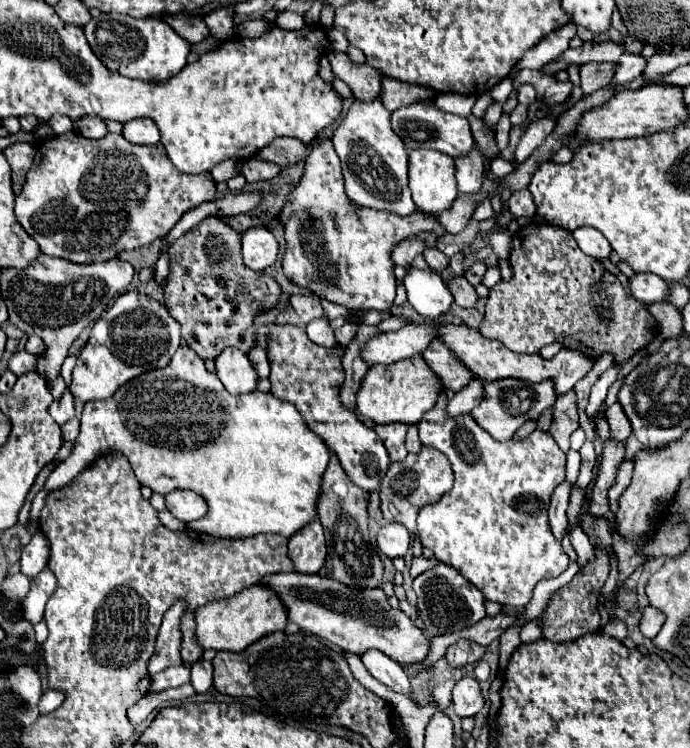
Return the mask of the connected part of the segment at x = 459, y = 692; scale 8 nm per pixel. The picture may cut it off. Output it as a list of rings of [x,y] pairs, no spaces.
[[[462,678],[460,682],[456,682],[454,690],[452,690],[452,704],[454,710],[460,718],[468,718],[474,716],[482,710],[484,706],[484,698],[478,686],[476,678]]]

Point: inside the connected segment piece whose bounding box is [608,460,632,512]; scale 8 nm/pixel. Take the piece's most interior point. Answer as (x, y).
(624, 473)

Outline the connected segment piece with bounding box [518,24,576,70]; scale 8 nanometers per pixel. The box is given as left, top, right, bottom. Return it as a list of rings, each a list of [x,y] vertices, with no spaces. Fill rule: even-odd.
[[[566,24],[554,32],[550,32],[546,38],[542,38],[542,42],[534,48],[530,48],[522,60],[518,62],[518,68],[542,68],[542,66],[532,66],[532,64],[548,64],[550,60],[558,58],[566,48],[570,38],[576,34],[576,26],[574,24]]]

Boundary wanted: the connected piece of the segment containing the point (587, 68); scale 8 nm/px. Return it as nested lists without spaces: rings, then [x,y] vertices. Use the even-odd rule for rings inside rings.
[[[592,62],[592,64],[580,66],[582,92],[588,96],[598,88],[606,88],[612,82],[614,74],[616,74],[616,62],[602,62],[602,64]]]

